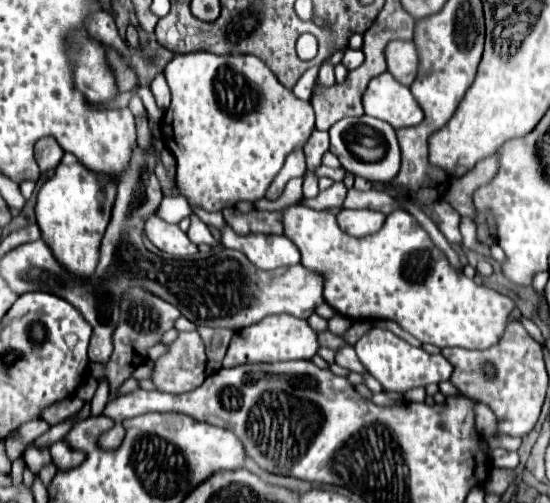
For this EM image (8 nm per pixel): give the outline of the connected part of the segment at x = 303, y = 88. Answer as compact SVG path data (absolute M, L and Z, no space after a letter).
M321 65L312 68L312 70L306 70L300 80L296 82L296 86L292 88L294 96L298 96L300 100L310 100L310 94L312 94L312 86L314 86L314 80L318 76L318 70L320 70Z

